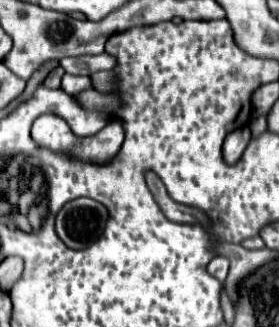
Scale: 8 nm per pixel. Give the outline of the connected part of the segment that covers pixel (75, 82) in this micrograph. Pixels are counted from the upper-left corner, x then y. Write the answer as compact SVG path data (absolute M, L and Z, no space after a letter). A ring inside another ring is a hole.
M64 74L62 78L62 90L68 92L70 96L78 96L80 92L92 88L92 80L90 76L72 76L72 74Z

